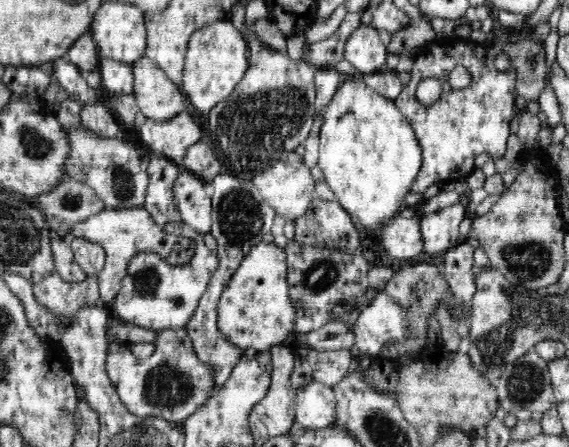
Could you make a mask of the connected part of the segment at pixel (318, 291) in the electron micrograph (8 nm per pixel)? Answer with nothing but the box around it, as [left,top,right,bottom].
[282,238,370,337]

